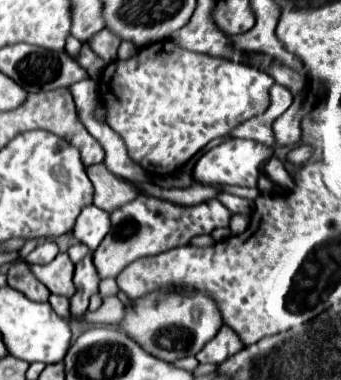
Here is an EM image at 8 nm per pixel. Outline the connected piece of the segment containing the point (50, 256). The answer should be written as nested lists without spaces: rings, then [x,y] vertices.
[[[46,240],[44,244],[38,244],[38,246],[36,246],[24,260],[26,260],[28,264],[48,264],[48,262],[54,260],[56,254],[58,254],[58,246],[56,246],[56,242]]]

